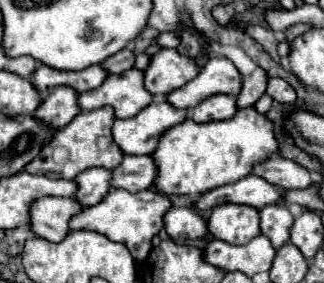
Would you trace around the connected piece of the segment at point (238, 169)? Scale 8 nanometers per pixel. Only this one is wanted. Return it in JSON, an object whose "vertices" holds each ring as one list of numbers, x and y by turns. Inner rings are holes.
{"vertices":[[255,106,241,108,231,120,223,122,205,122,197,124,187,118,181,126,173,126,167,130,153,158,159,166,159,174,155,180,155,188,167,196,171,194,187,194,197,198,213,188,237,182,251,174,253,166,277,156,279,142,273,134,273,122,255,110]]}

